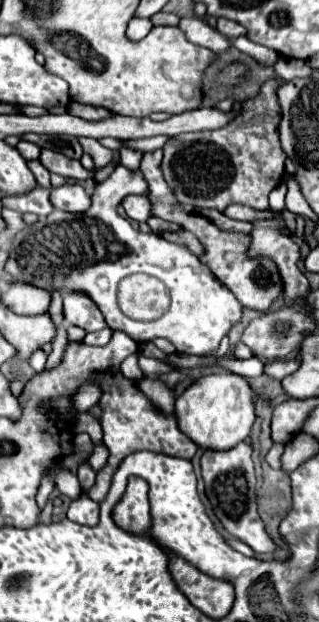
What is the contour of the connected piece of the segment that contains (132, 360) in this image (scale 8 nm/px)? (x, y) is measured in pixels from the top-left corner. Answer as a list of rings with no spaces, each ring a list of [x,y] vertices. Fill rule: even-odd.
[[[138,355],[126,357],[126,359],[122,361],[122,365],[120,365],[120,373],[122,373],[126,379],[132,379],[132,381],[138,383],[138,381],[144,377],[144,373],[142,373],[140,367],[138,367]]]

